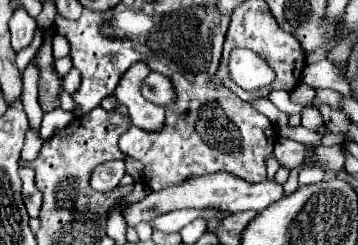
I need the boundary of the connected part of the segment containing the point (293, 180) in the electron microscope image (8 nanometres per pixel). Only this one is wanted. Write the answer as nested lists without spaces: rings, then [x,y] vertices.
[[[303,165],[300,166],[300,168],[294,168],[292,172],[290,172],[290,176],[288,176],[288,180],[284,182],[284,194],[288,196],[288,194],[292,194],[292,192],[296,192],[299,188],[298,183],[298,175],[300,170],[303,168]]]

